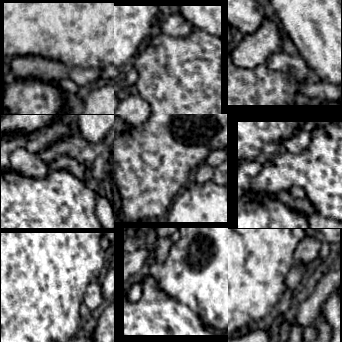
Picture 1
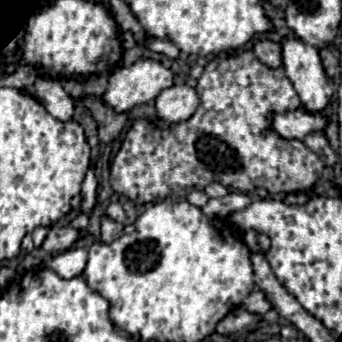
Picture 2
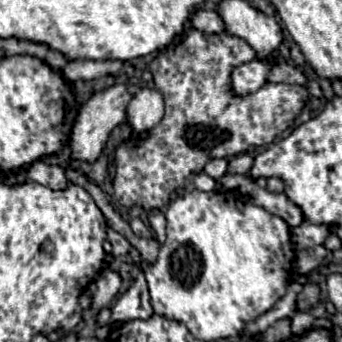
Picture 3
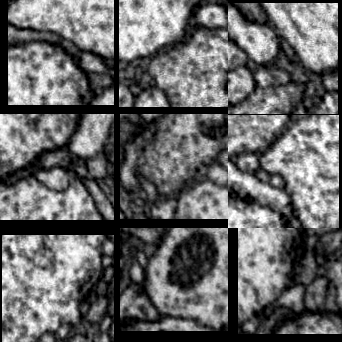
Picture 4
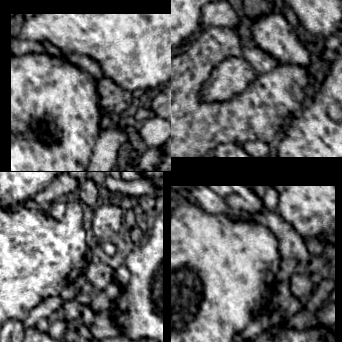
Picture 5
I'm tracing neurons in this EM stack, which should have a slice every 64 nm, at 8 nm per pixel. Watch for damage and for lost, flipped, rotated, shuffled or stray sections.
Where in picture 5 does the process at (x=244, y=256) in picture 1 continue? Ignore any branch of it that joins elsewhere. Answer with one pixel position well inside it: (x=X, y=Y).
(x=209, y=277)

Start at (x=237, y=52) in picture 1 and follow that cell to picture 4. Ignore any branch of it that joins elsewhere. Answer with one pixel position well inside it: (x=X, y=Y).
(x=238, y=84)

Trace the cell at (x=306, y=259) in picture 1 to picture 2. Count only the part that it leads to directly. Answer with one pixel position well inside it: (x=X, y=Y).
(x=257, y=304)

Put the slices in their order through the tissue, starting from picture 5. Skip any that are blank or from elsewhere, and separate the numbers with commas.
5, 4, 3, 2, 1

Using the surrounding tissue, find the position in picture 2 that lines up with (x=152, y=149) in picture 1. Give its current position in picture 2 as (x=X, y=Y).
(x=164, y=147)

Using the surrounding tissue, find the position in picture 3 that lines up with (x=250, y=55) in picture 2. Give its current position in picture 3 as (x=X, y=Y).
(x=187, y=29)

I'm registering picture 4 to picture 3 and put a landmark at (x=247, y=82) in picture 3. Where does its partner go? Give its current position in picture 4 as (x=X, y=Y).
(x=239, y=84)

